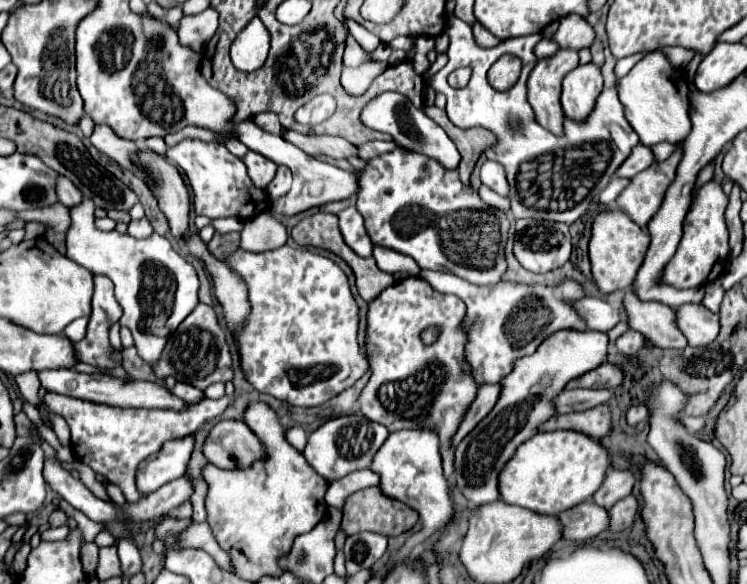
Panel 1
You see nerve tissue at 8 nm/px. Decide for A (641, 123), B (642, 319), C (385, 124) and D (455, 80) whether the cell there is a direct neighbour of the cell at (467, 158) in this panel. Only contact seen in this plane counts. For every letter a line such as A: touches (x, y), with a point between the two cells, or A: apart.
A: apart
B: apart
C: touches (446, 134)
D: apart

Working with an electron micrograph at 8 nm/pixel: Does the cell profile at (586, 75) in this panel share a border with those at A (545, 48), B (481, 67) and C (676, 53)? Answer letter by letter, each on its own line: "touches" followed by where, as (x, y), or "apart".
A: apart
B: touches (589, 112)
C: apart

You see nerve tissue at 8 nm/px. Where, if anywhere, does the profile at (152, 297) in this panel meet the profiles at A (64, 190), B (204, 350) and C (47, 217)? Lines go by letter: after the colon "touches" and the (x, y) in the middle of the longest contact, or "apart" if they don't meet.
A: touches (77, 204)
B: touches (171, 332)
C: touches (69, 222)

